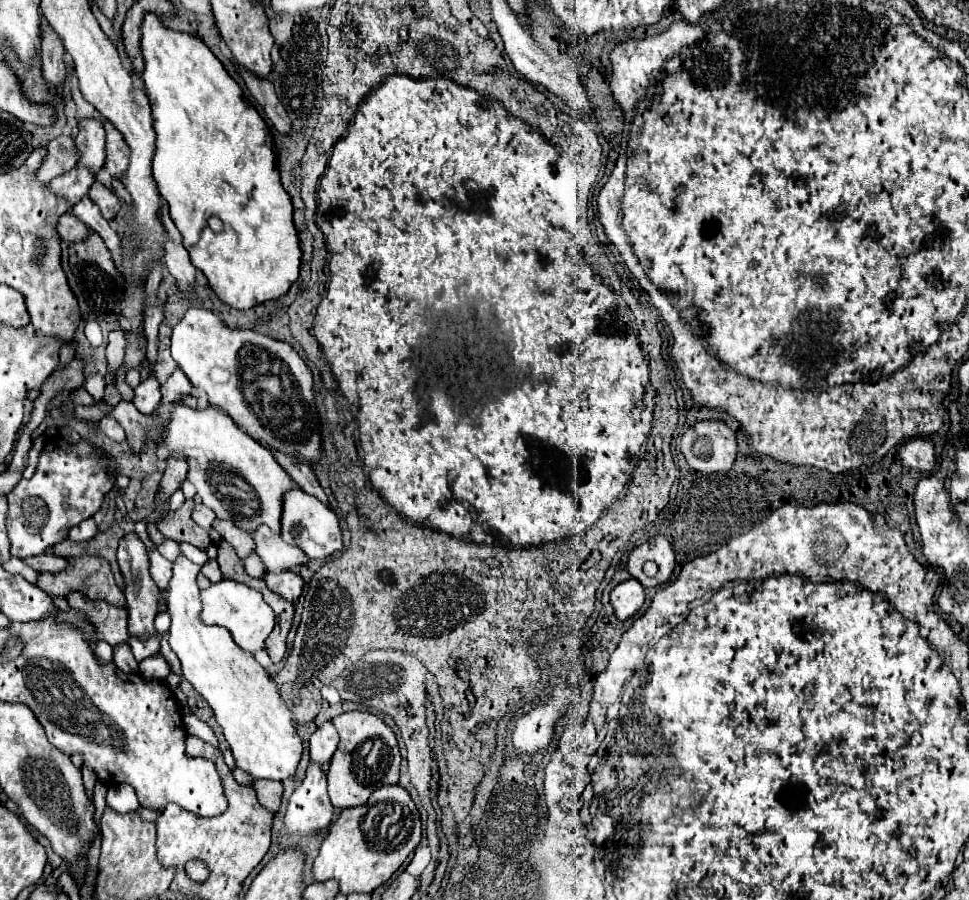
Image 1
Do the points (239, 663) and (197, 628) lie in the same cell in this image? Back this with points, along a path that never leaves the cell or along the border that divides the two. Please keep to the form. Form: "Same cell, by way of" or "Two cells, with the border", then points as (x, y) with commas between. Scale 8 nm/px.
Same cell, by way of (239, 662)

